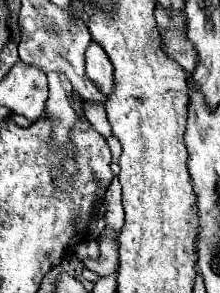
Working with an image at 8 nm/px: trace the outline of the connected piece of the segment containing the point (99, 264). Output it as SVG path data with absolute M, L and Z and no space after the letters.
M108 238L99 240L98 243L100 258L96 262L90 258L84 259L85 267L96 272L98 276L104 276L108 272L116 272L118 270L118 242Z

